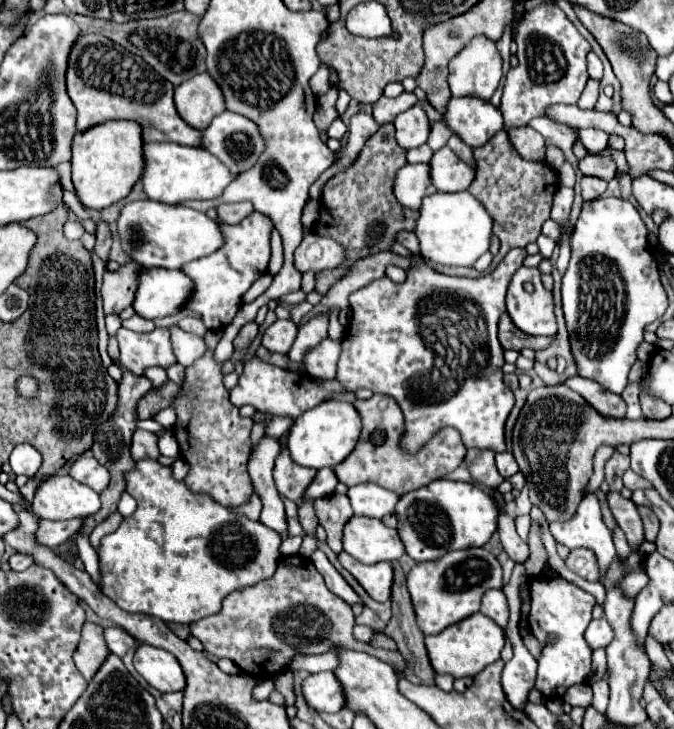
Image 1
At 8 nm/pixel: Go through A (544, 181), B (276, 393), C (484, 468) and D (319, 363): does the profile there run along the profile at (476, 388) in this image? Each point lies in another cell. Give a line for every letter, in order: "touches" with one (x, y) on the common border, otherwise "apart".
A: touches (503, 258)
B: touches (342, 384)
C: touches (482, 448)
D: touches (338, 359)

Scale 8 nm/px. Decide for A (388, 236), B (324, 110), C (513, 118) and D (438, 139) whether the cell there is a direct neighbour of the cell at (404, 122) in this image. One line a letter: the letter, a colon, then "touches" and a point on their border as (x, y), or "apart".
A: touches (396, 139)
B: apart
C: apart
D: touches (429, 133)

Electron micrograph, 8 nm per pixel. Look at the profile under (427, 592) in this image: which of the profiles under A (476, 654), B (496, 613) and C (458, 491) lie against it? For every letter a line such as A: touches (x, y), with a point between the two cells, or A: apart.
A: touches (452, 623)
B: touches (484, 593)
C: touches (450, 551)

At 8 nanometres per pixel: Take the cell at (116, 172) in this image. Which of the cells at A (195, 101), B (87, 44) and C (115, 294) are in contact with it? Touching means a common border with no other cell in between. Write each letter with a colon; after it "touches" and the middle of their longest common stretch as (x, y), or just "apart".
A: apart
B: touches (118, 119)
C: apart

